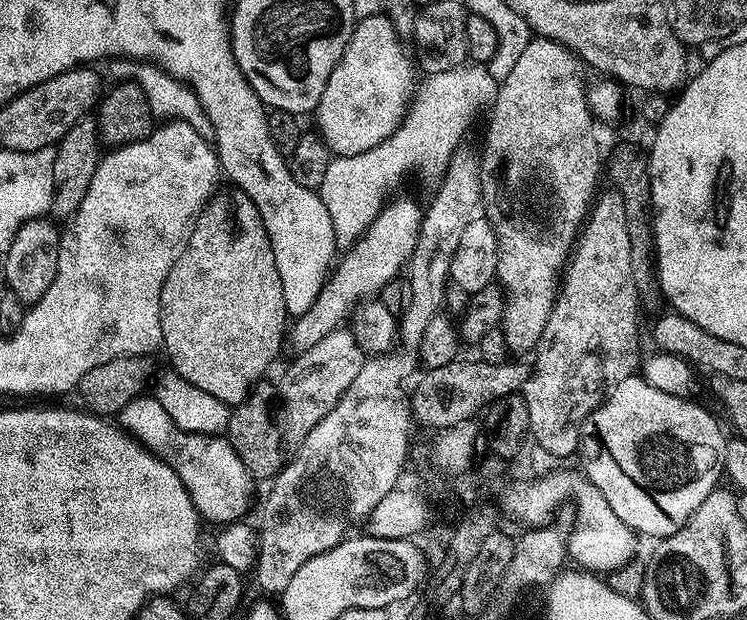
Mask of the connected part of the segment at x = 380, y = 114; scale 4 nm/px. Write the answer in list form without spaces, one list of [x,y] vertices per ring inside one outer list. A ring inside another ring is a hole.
[[[386,14],[357,20],[354,34],[338,66],[334,66],[334,74],[330,74],[330,82],[326,82],[326,90],[322,90],[320,104],[314,113],[315,127],[328,143],[333,157],[366,154],[366,150],[374,150],[374,146],[390,138],[390,134],[394,134],[396,128],[403,123],[414,100],[412,91],[416,88],[416,70],[418,72],[417,65],[413,57],[412,60],[408,57],[404,44],[405,41],[394,30]]]

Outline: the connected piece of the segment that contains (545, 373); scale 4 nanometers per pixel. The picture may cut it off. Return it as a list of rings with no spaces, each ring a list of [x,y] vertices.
[[[619,194],[611,195],[595,197],[578,243],[566,264],[562,287],[546,322],[546,330],[542,330],[542,338],[534,349],[536,360],[532,364],[532,376],[522,391],[530,414],[528,431],[531,439],[559,458],[565,458],[571,452],[573,455],[579,449],[580,426],[585,418],[604,403],[616,384],[630,378],[642,364],[640,336],[636,333],[636,307],[640,304],[640,296],[636,293],[637,277],[630,258],[626,202]]]

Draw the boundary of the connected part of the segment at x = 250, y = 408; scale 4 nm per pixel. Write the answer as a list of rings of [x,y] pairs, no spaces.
[[[260,382],[248,393],[247,399],[235,405],[228,413],[226,439],[237,452],[246,470],[256,482],[271,481],[286,463],[284,456],[285,433],[276,425],[276,400],[278,388],[275,383]]]

